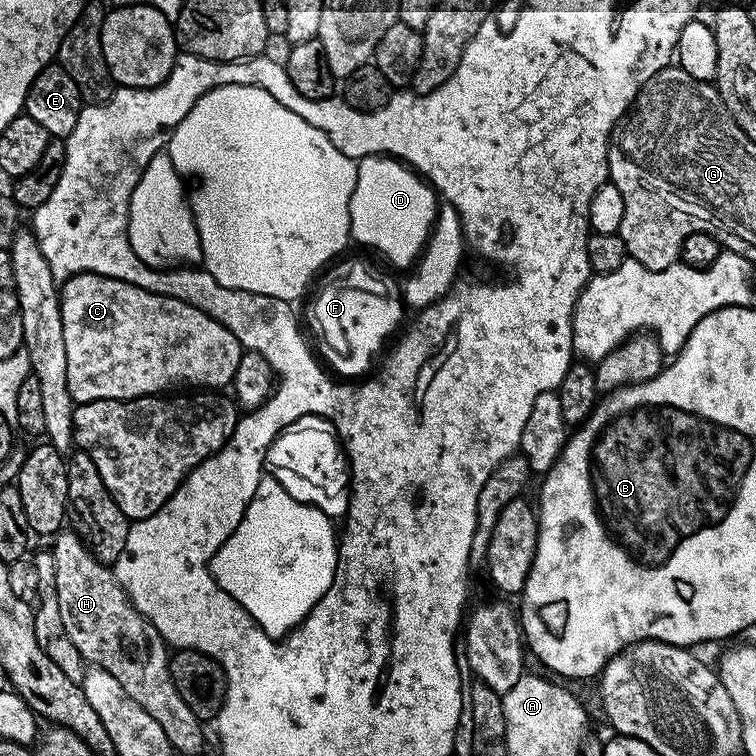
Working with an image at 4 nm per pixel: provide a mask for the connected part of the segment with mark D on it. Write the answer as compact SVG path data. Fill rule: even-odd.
M308 116L306 120L314 130L320 130L326 140L334 144L334 150L342 154L342 158L354 170L354 186L346 202L348 216L348 234L346 240L352 244L362 242L366 246L364 268L378 268L376 276L382 276L388 284L398 284L398 294L402 298L410 298L410 284L422 272L426 256L436 238L440 220L444 210L450 210L458 224L460 252L454 272L450 276L450 284L444 284L444 290L438 292L428 304L438 304L444 300L452 300L460 288L508 288L508 284L520 284L520 272L512 268L512 264L504 264L504 260L492 260L492 256L484 256L472 240L468 240L468 224L464 224L464 208L420 168L420 164L412 164L408 156L400 156L400 152L388 152L388 148L380 148L380 152L344 152L320 124L312 124Z

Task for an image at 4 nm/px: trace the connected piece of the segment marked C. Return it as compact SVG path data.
M80 272L76 276L63 281L60 288L60 309L62 310L62 338L66 338L66 382L70 388L70 394L76 404L85 404L95 400L133 400L135 396L154 396L164 394L167 388L176 388L179 384L197 384L200 390L220 390L231 385L234 378L234 370L238 370L238 362L242 355L242 345L238 338L222 322L210 318L198 306L182 302L178 298L163 296L157 292L151 292L145 288L134 286L130 282L122 282L118 278L99 276L93 272Z

